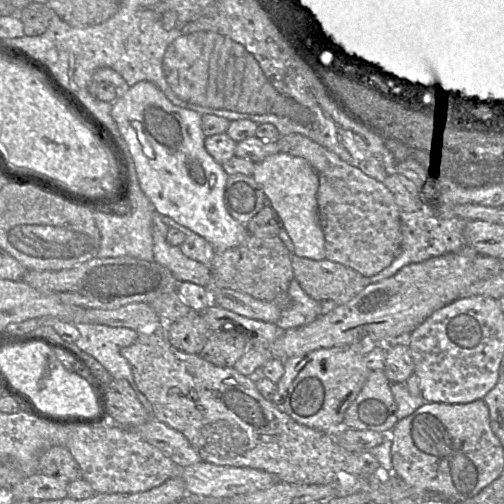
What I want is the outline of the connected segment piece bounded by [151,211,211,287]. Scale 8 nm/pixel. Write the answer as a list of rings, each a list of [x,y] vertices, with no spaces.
[[[154,211],[151,228],[154,261],[169,269],[178,282],[207,287],[211,282],[210,267],[186,257],[179,247],[169,245],[166,241],[168,229],[161,214]]]

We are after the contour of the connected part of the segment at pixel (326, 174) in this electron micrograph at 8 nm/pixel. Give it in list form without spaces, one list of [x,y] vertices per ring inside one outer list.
[[[289,134],[280,137],[276,144],[279,152],[307,160],[318,175],[318,217],[325,239],[325,259],[339,263],[365,277],[376,275],[388,267],[398,255],[402,241],[399,209],[393,194],[381,182],[368,177],[360,169],[347,164],[335,153],[304,135]]]

